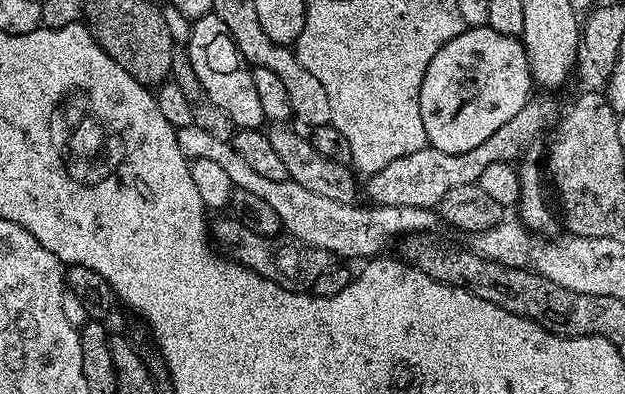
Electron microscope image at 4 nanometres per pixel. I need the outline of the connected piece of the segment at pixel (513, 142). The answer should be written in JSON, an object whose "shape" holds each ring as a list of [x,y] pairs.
{"shape":[[[538,93],[530,102],[511,117],[505,125],[500,125],[496,133],[491,133],[483,143],[468,149],[468,153],[444,153],[432,145],[420,149],[416,153],[408,153],[408,157],[396,157],[389,165],[384,165],[380,173],[369,176],[365,180],[366,195],[371,204],[379,207],[407,207],[408,209],[431,209],[441,204],[444,193],[457,189],[460,185],[472,185],[478,182],[480,173],[488,169],[488,165],[497,163],[513,164],[526,149],[526,146],[541,133],[550,119],[549,94]]]}

